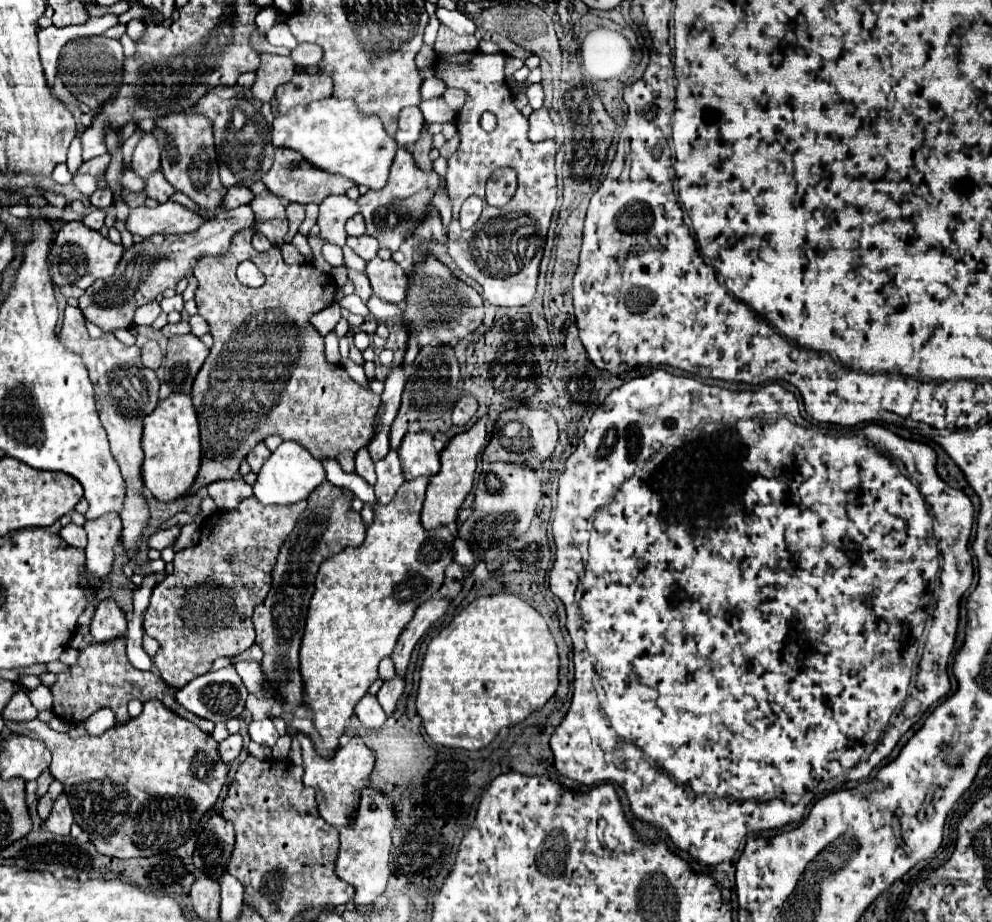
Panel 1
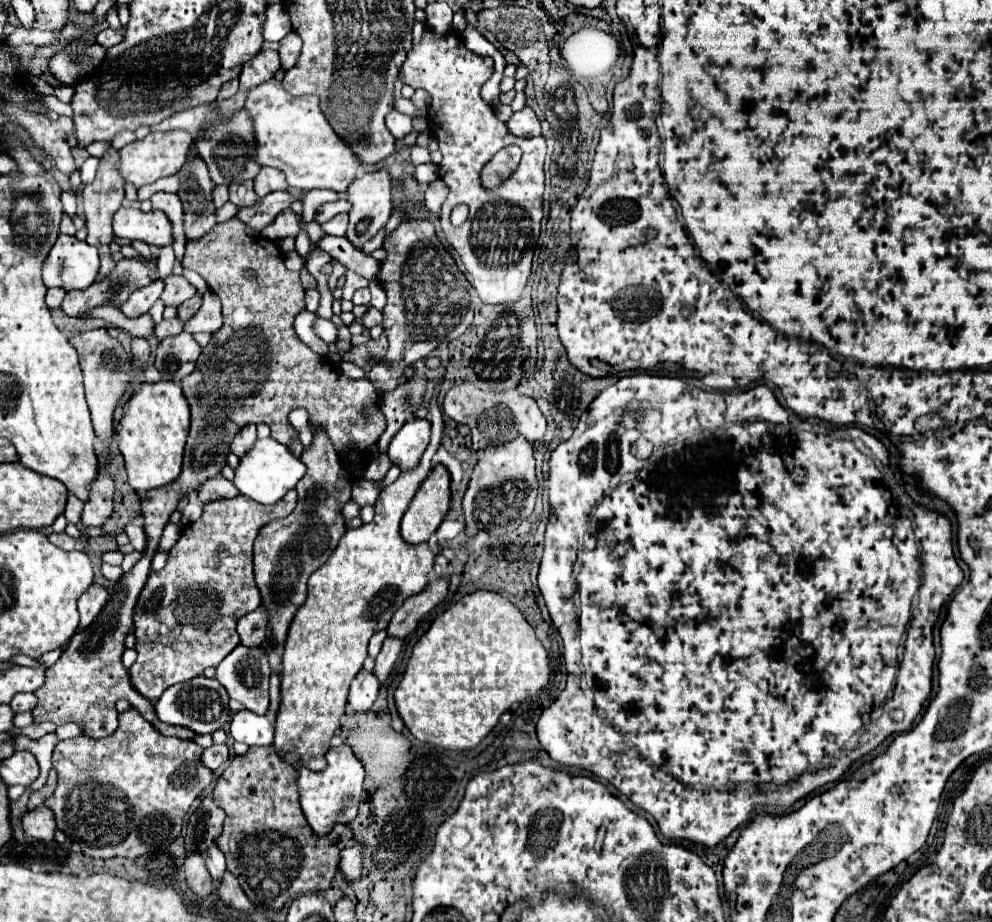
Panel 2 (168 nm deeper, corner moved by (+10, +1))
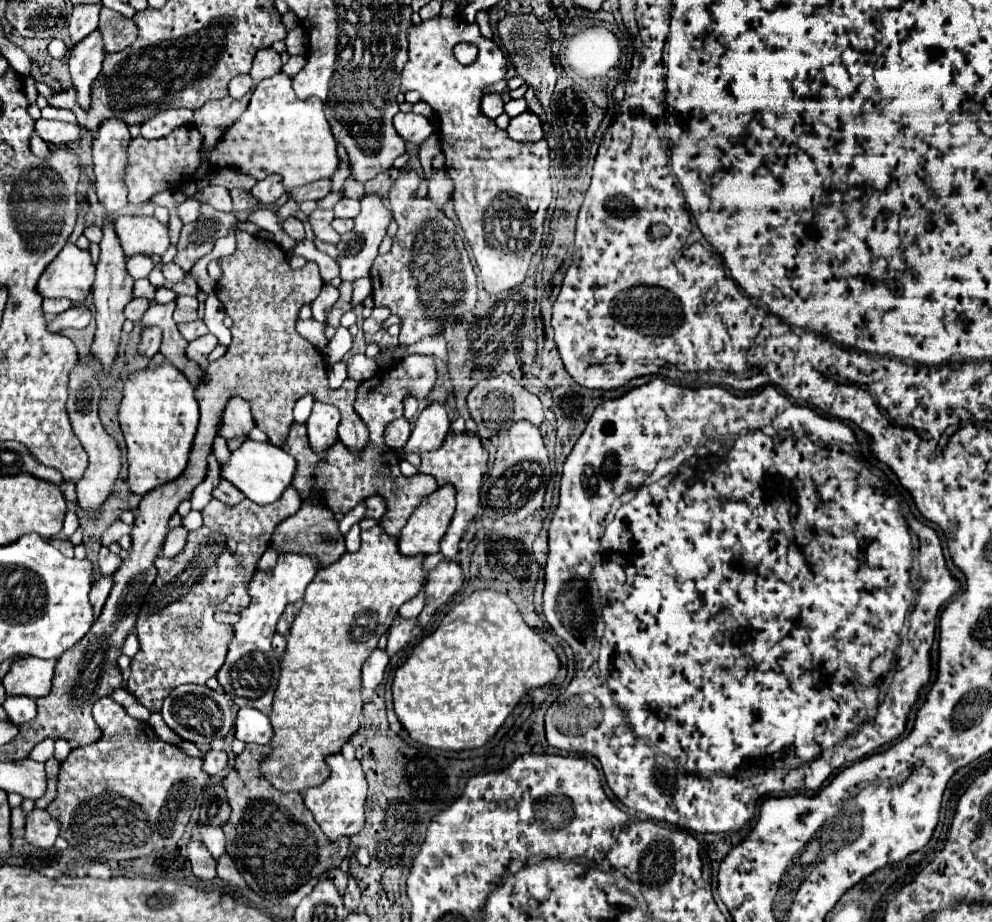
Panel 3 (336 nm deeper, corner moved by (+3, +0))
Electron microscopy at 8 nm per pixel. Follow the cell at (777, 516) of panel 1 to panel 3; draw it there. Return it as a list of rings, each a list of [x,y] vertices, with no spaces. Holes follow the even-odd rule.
[[[655,379],[655,381],[651,381],[651,383],[647,383],[647,385],[643,385],[643,387],[637,387],[637,389],[633,389],[633,391],[629,391],[629,393],[627,393],[627,395],[623,395],[623,397],[619,397],[619,399],[609,399],[609,401],[605,401],[605,403],[601,403],[601,405],[599,405],[599,407],[597,407],[597,409],[595,409],[595,413],[593,413],[593,415],[591,415],[591,419],[589,419],[589,423],[587,423],[587,427],[585,427],[585,431],[583,431],[583,435],[581,435],[581,437],[579,437],[579,441],[577,441],[577,443],[575,443],[575,447],[573,447],[573,451],[571,451],[571,455],[569,455],[569,457],[567,457],[567,461],[565,461],[565,465],[563,465],[563,475],[561,475],[561,501],[559,501],[559,507],[557,507],[557,511],[555,511],[555,515],[553,515],[553,519],[551,519],[551,525],[549,525],[549,553],[547,553],[547,567],[545,567],[545,589],[543,589],[543,613],[545,613],[545,617],[547,617],[547,623],[549,623],[549,625],[551,625],[551,627],[557,627],[557,615],[553,615],[553,591],[557,591],[557,585],[559,585],[559,609],[563,609],[563,637],[561,637],[561,639],[565,639],[565,641],[567,641],[567,643],[569,643],[569,645],[571,645],[571,649],[572,649],[572,651],[573,651],[573,655],[575,655],[575,661],[577,661],[577,665],[575,665],[575,669],[577,669],[577,671],[575,671],[575,675],[573,675],[573,679],[571,679],[571,683],[569,683],[569,687],[567,687],[567,689],[565,689],[565,693],[563,693],[563,695],[559,695],[559,697],[557,697],[557,699],[555,699],[555,701],[557,701],[557,703],[551,703],[551,707],[549,707],[549,709],[547,709],[547,713],[545,713],[545,733],[547,733],[547,743],[549,743],[549,745],[551,745],[551,747],[557,747],[557,749],[561,749],[561,751],[567,751],[567,753],[587,753],[587,755],[593,755],[593,757],[597,757],[597,759],[599,759],[599,761],[601,761],[601,767],[603,767],[603,771],[605,771],[605,779],[607,779],[607,785],[609,785],[609,789],[611,789],[611,791],[613,791],[613,795],[615,795],[615,797],[617,797],[617,799],[619,799],[619,801],[621,801],[621,803],[623,803],[623,805],[627,805],[627,807],[629,807],[629,809],[635,809],[635,811],[641,811],[641,813],[645,813],[645,815],[647,815],[647,817],[651,817],[651,819],[657,819],[657,821],[665,821],[665,823],[671,823],[671,825],[677,825],[677,827],[681,827],[681,829],[687,829],[687,831],[695,831],[695,833],[721,833],[721,831],[737,831],[737,829],[741,829],[741,827],[743,827],[743,825],[745,825],[745,823],[747,823],[747,821],[749,821],[749,819],[751,819],[751,817],[753,817],[753,813],[755,813],[755,803],[757,803],[757,799],[759,799],[759,797],[765,797],[765,795],[769,795],[769,793],[789,793],[789,791],[801,791],[801,789],[811,789],[811,791],[817,791],[817,789],[819,789],[819,787],[821,787],[821,785],[823,785],[823,781],[825,781],[825,779],[829,779],[829,777],[831,777],[831,775],[833,775],[833,773],[835,773],[835,771],[837,771],[837,769],[841,769],[841,767],[843,767],[843,763],[851,763],[851,761],[859,761],[859,759],[863,759],[863,757],[865,757],[865,755],[869,755],[869,753],[873,753],[873,751],[875,751],[875,749],[879,749],[879,747],[883,747],[883,745],[885,745],[885,743],[889,743],[889,741],[893,741],[893,739],[897,739],[897,737],[899,737],[899,735],[901,735],[901,733],[903,733],[903,731],[905,731],[905,723],[907,723],[907,713],[909,713],[909,709],[911,709],[911,707],[913,707],[913,703],[915,703],[915,701],[917,701],[917,695],[919,695],[919,689],[921,689],[921,687],[923,687],[923,685],[925,685],[925,683],[929,683],[929,675],[931,675],[931,665],[929,665],[929,649],[931,649],[931,645],[933,645],[933,639],[935,639],[935,627],[937,627],[937,613],[939,613],[939,607],[941,607],[941,605],[943,605],[943,603],[945,603],[945,601],[947,601],[947,599],[949,599],[949,597],[951,597],[951,595],[953,595],[953,593],[955,593],[955,591],[957,591],[957,589],[959,589],[959,583],[957,583],[957,579],[955,579],[955,577],[953,577],[953,575],[951,575],[951,573],[949,573],[949,569],[947,569],[947,565],[945,565],[945,557],[943,557],[943,549],[941,549],[941,543],[939,543],[939,537],[937,537],[937,533],[935,533],[935,531],[933,531],[933,529],[931,529],[931,527],[925,527],[925,525],[921,525],[921,523],[919,523],[919,521],[907,521],[907,523],[909,523],[909,527],[917,527],[917,541],[919,541],[919,565],[917,565],[917,567],[911,567],[911,565],[913,565],[913,557],[911,557],[911,553],[913,553],[913,545],[911,545],[911,535],[909,535],[909,529],[907,529],[907,523],[905,523],[905,519],[903,519],[903,515],[901,515],[901,509],[899,509],[899,503],[897,503],[897,499],[891,499],[891,497],[887,497],[887,495],[885,495],[885,487],[883,487],[883,483],[881,483],[881,479],[879,479],[879,477],[877,477],[877,475],[873,475],[873,473],[871,473],[871,471],[869,471],[869,469],[867,469],[867,467],[865,467],[865,465],[861,465],[861,463],[859,463],[859,461],[857,461],[857,459],[853,459],[853,457],[851,457],[851,455],[849,455],[849,453],[845,453],[845,451],[843,451],[843,449],[839,449],[839,447],[837,447],[837,445],[851,445],[851,447],[853,447],[853,449],[855,449],[855,451],[857,451],[857,449],[859,449],[859,445],[857,445],[857,441],[855,441],[855,437],[853,437],[853,431],[851,431],[851,429],[849,429],[849,427],[847,427],[847,425],[843,425],[843,423],[841,423],[841,421],[837,421],[837,419],[831,419],[831,417],[821,417],[821,415],[817,415],[817,413],[815,413],[815,411],[811,411],[811,407],[807,407],[807,405],[793,405],[793,401],[789,401],[789,399],[787,399],[787,397],[785,397],[785,395],[781,395],[781,393],[779,393],[779,391],[777,391],[777,389],[775,389],[775,387],[773,387],[773,385],[767,385],[767,387],[765,387],[765,389],[763,389],[763,391],[759,391],[759,393],[757,393],[757,395],[751,395],[751,397],[735,397],[735,395],[731,395],[731,393],[729,393],[729,391],[725,391],[725,389],[723,389],[723,387],[717,387],[717,385],[711,385],[711,387],[701,387],[701,389],[689,389],[689,387],[679,387],[679,385],[671,385],[671,383],[667,383],[667,381],[663,381],[663,379]],[[683,427],[725,427],[725,429],[721,429],[721,431],[719,431],[719,429],[711,429],[711,431],[709,431],[709,429],[707,429],[707,431],[705,431],[705,433],[703,433],[703,437],[699,437],[699,441],[701,441],[701,445],[699,445],[699,446],[702,446],[702,445],[704,445],[704,444],[705,444],[705,443],[706,443],[706,441],[708,441],[708,440],[709,440],[709,439],[711,439],[711,440],[714,440],[714,439],[721,439],[721,437],[727,437],[727,435],[729,435],[729,437],[731,437],[731,435],[737,435],[737,437],[735,437],[735,439],[729,439],[729,441],[719,441],[719,443],[713,443],[713,447],[711,447],[711,449],[709,449],[709,447],[705,447],[705,449],[703,449],[703,453],[701,453],[701,455],[699,455],[699,457],[697,457],[697,459],[693,459],[693,461],[689,461],[689,463],[685,463],[685,465],[681,465],[681,467],[679,467],[679,469],[677,469],[677,471],[675,471],[675,473],[671,473],[671,475],[667,475],[667,477],[663,477],[663,479],[661,479],[661,483],[669,483],[669,491],[647,491],[647,487],[645,487],[645,489],[643,489],[643,487],[641,487],[641,485],[643,485],[643,481],[645,481],[645,479],[647,479],[647,475],[649,475],[649,473],[650,473],[650,472],[652,472],[652,471],[653,471],[653,470],[654,470],[654,468],[655,468],[655,467],[656,467],[656,465],[657,465],[657,464],[658,464],[658,462],[659,462],[659,461],[660,461],[660,460],[657,460],[657,459],[654,459],[654,456],[655,456],[655,457],[656,457],[656,456],[658,456],[658,457],[659,457],[659,456],[660,456],[660,457],[663,457],[663,443],[667,443],[667,441],[669,441],[669,443],[677,443],[677,439],[679,439],[679,443],[683,443]],[[793,431],[795,431],[795,433],[793,433]],[[797,431],[803,431],[803,433],[807,433],[807,435],[809,435],[809,433],[811,433],[811,435],[815,435],[815,437],[817,437],[817,439],[819,439],[819,441],[811,441],[811,439],[809,439],[809,437],[807,437],[807,435],[797,435]],[[709,435],[711,435],[711,437],[709,437]],[[821,441],[823,441],[823,443],[821,443]],[[825,443],[833,443],[833,445],[825,445]],[[649,445],[651,445],[651,447],[649,447]],[[611,453],[629,453],[629,459],[617,459],[617,461],[615,461],[615,463],[617,463],[617,465],[613,465],[613,459],[611,459]],[[677,475],[679,475],[679,481],[677,481]],[[669,479],[673,479],[673,481],[669,481]],[[639,487],[641,487],[641,489],[639,489]],[[629,489],[639,489],[639,491],[637,491],[637,495],[635,495],[635,497],[633,497],[633,499],[631,499],[631,501],[629,501],[629,503],[627,503],[627,505],[625,505],[625,507],[623,507],[623,509],[619,509],[619,511],[617,511],[617,515],[615,515],[615,519],[613,519],[613,523],[611,523],[611,525],[607,525],[607,529],[605,529],[605,517],[607,517],[607,513],[609,513],[609,511],[611,511],[611,505],[613,505],[613,501],[615,501],[615,499],[617,499],[617,497],[621,497],[621,495],[623,495],[623,493],[625,493],[625,491],[629,491]],[[621,519],[623,519],[623,521],[621,521]],[[603,531],[605,531],[605,535],[603,535]],[[601,537],[603,537],[603,539],[601,539]],[[601,545],[603,545],[603,547],[601,547]],[[599,551],[601,551],[601,559],[599,559],[599,563],[597,563],[597,555],[599,555]],[[595,563],[597,563],[597,565],[595,565]],[[593,565],[595,565],[595,567],[593,567]],[[561,567],[563,567],[563,569],[561,569]],[[591,569],[593,569],[593,575],[591,575]],[[909,571],[917,571],[917,573],[919,573],[919,583],[917,583],[917,597],[913,597],[913,591],[911,591],[911,585],[913,585],[913,581],[909,581]],[[573,575],[575,575],[575,581],[567,581],[567,583],[565,583],[565,579],[573,579]],[[593,577],[595,577],[595,583],[597,583],[597,589],[599,589],[599,591],[601,591],[601,599],[597,599],[597,589],[595,589],[595,583],[593,583]],[[911,601],[913,601],[913,605],[911,605]],[[601,603],[603,603],[603,609],[601,609]],[[601,611],[603,611],[603,615],[601,615]],[[907,613],[909,613],[909,615],[907,615]],[[905,617],[907,617],[907,619],[905,619]],[[603,619],[605,619],[605,623],[607,623],[607,629],[605,629],[605,623],[603,623]],[[601,623],[603,623],[603,631],[605,631],[605,635],[603,635],[603,631],[601,631]],[[903,623],[905,623],[905,625],[903,625]],[[901,627],[903,627],[903,629],[901,629]],[[899,631],[901,631],[901,633],[899,633]],[[601,635],[603,635],[603,639],[601,639]],[[599,641],[601,641],[601,647],[605,647],[605,649],[603,649],[603,655],[601,655],[601,657],[603,657],[603,659],[599,659]],[[899,641],[901,641],[901,645],[899,645]],[[897,645],[899,645],[899,647],[897,647]],[[895,649],[897,649],[897,669],[895,669],[895,675],[893,675],[893,683],[891,683],[891,689],[889,689],[889,691],[887,691],[887,687],[889,687],[889,681],[891,681],[891,669],[893,669],[893,661],[895,661]],[[601,663],[603,663],[603,665],[605,665],[605,667],[611,667],[611,673],[609,673],[609,677],[607,677],[607,675],[605,675],[605,673],[603,673],[603,669],[601,669]],[[605,677],[607,677],[607,683],[609,683],[609,685],[607,685],[607,683],[605,683]],[[611,691],[613,691],[613,695],[611,695]],[[883,691],[887,691],[887,693],[885,693],[885,697],[883,697],[883,699],[881,699],[881,693],[883,693]],[[587,693],[589,693],[589,695],[593,695],[593,699],[597,699],[597,703],[587,703],[587,701],[583,701],[583,699],[581,699],[581,695],[587,695]],[[615,699],[617,699],[617,703],[615,703]],[[619,711],[621,711],[621,713],[619,713]]]

